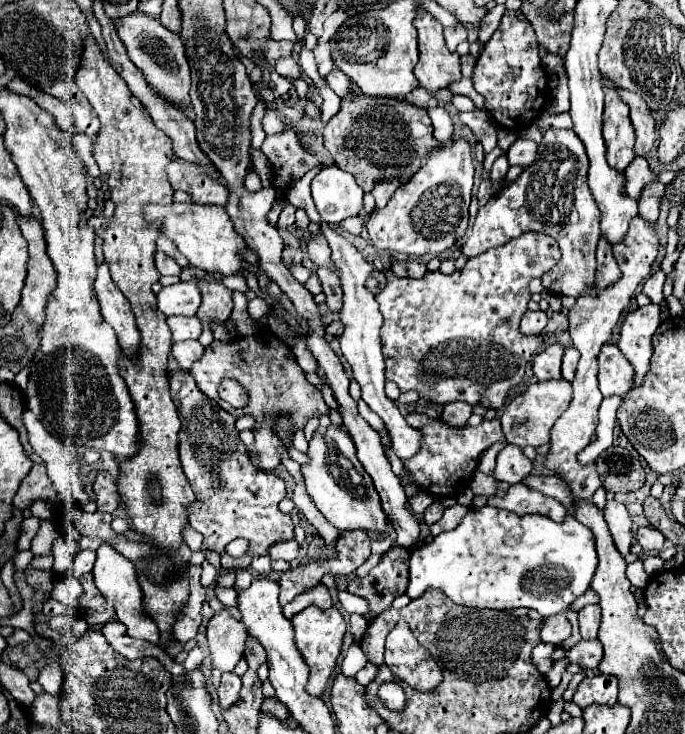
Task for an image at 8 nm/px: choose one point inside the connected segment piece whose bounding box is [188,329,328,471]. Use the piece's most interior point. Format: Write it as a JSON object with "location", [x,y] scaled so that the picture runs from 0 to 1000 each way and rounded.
{"location":[390,503]}

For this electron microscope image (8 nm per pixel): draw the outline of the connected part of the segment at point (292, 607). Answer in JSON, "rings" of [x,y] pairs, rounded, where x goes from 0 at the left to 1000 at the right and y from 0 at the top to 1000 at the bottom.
{"rings":[[[467,794],[467,797],[461,797],[458,802],[435,811],[426,822],[415,824],[415,838],[418,838],[420,843],[426,843],[426,838],[432,838],[435,832],[441,832],[441,830],[447,830],[447,827],[453,827],[453,824],[461,824],[461,827],[482,827],[482,824],[485,824],[485,816],[482,816],[482,808],[479,808],[476,797]]]}

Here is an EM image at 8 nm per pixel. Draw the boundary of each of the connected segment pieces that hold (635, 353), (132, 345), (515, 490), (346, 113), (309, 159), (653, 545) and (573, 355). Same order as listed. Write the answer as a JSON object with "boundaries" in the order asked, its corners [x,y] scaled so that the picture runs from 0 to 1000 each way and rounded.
{"boundaries":[[[[964,416],[934,418],[911,432],[902,473],[926,500],[923,527],[937,527],[952,486],[952,456],[964,443]]],[[[155,353],[143,361],[143,377],[140,377],[140,405],[146,413],[146,426],[152,437],[169,451],[175,473],[184,484],[199,484],[204,454],[196,443],[196,426],[190,421],[187,407],[178,402],[178,396],[166,388],[161,377],[161,366],[155,361]]],[[[762,658],[745,661],[736,677],[715,677],[712,685],[721,691],[730,691],[730,693],[750,696],[756,702],[768,702],[768,699],[800,702],[809,710],[823,710],[823,704],[829,699],[829,693],[820,691],[812,680],[797,677],[785,669],[777,669]]],[[[520,121],[499,135],[496,151],[473,173],[473,200],[496,230],[520,241],[531,260],[543,260],[546,249],[564,241],[596,247],[616,228],[625,206],[639,198],[619,146],[607,146],[593,135],[534,132]]],[[[418,168],[418,178],[412,184],[391,184],[385,189],[382,208],[397,222],[400,252],[412,257],[420,257],[432,244],[467,222],[461,211],[450,208],[438,198],[423,168]]],[[[934,718],[931,723],[928,723],[928,737],[937,743],[937,748],[940,751],[966,751],[966,745],[969,745],[969,729],[961,723],[961,721],[955,721],[955,718]]],[[[829,473],[826,481],[823,481],[823,489],[820,489],[820,514],[826,519],[835,519],[838,516],[841,495],[844,495],[844,478],[838,473]]]]}

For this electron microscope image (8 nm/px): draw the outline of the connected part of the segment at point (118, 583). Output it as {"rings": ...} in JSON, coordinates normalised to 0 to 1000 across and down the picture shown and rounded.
{"rings":[[[149,740],[149,745],[143,745],[143,751],[140,751],[140,767],[137,767],[134,781],[137,781],[137,794],[140,794],[143,805],[169,830],[172,846],[178,846],[187,854],[187,865],[199,868],[199,871],[213,871],[213,873],[231,879],[234,860],[231,860],[228,849],[207,830],[207,805],[204,805],[204,797],[199,789],[196,770],[181,756],[166,751],[166,745],[161,745],[161,740]]]}

